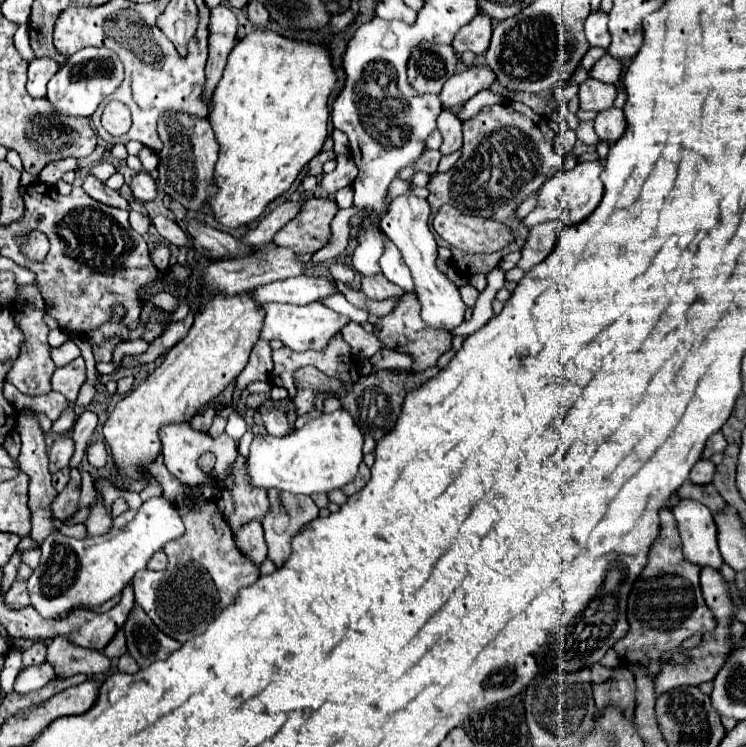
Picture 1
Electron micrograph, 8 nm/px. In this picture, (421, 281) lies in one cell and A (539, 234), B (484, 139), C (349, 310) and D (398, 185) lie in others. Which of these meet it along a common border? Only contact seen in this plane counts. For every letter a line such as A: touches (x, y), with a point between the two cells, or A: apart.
A: apart
B: touches (428, 223)
C: apart
D: touches (397, 196)

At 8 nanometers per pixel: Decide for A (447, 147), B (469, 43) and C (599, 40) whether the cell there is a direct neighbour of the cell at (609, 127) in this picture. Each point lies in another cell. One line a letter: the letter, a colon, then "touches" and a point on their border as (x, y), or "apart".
A: apart
B: apart
C: apart

